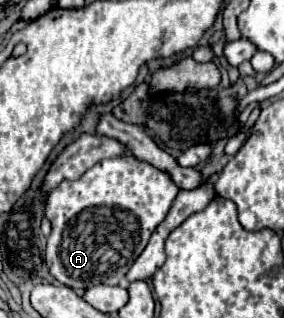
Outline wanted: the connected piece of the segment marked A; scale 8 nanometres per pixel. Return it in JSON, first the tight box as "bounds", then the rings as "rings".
{"bounds":[46,152,180,288],"rings":[[[132,152],[116,158],[106,158],[92,166],[78,180],[62,180],[50,194],[46,216],[52,222],[52,234],[46,246],[46,264],[50,274],[68,288],[90,288],[94,284],[116,286],[124,280],[134,260],[146,248],[156,226],[166,218],[180,188],[174,186],[168,172],[138,160]]]}

